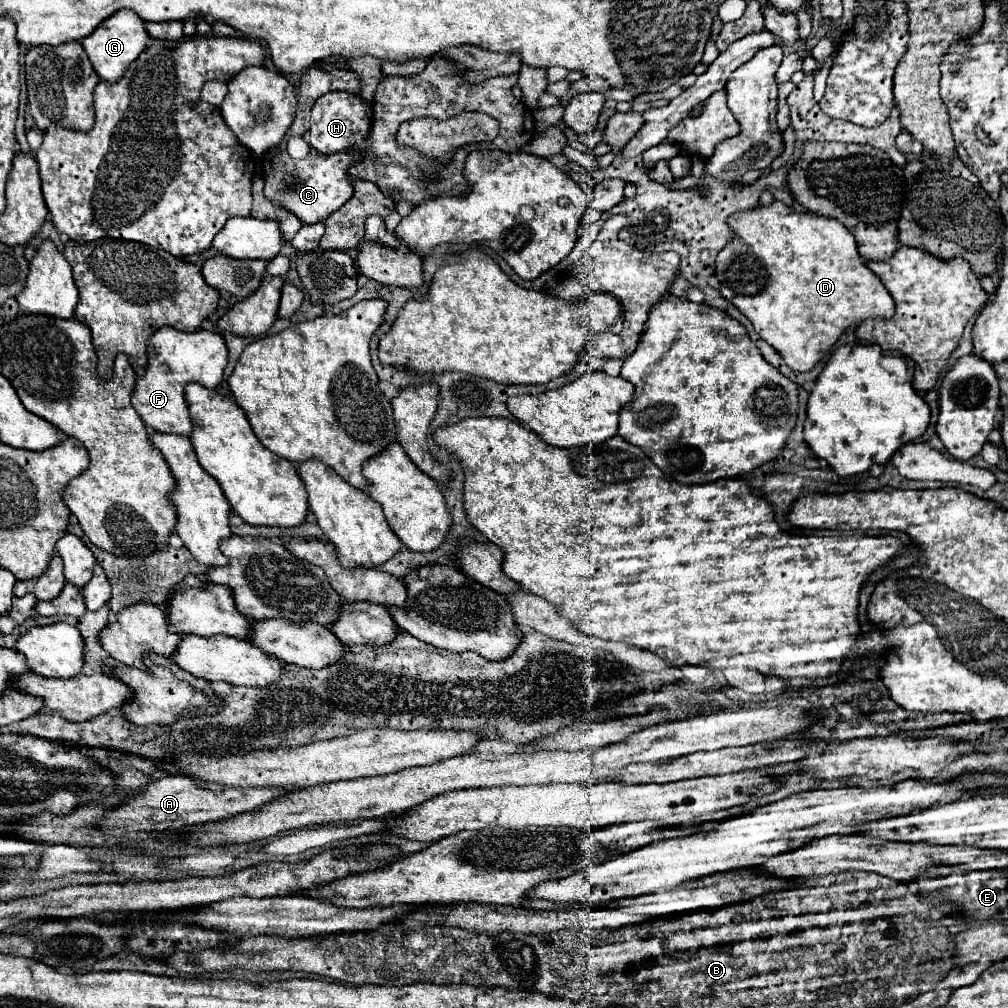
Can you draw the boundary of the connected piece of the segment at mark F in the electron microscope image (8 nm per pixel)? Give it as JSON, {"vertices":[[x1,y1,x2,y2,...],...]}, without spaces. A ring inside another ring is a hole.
{"vertices":[[161,326,149,336,147,362,147,370,141,378,137,378,131,394,133,408,151,430,187,436,193,424,185,402,185,384,199,382,207,388,217,388,223,378,223,368,227,366,227,346,223,336,209,330,181,332,171,326]]}

